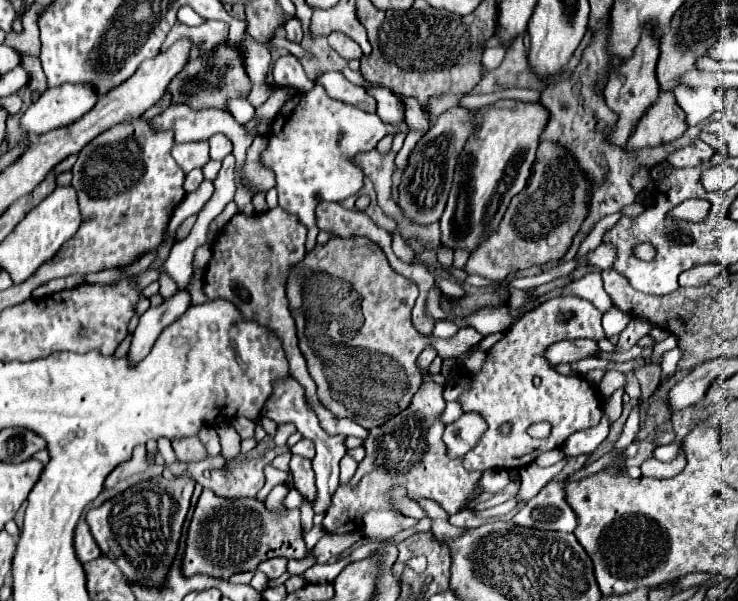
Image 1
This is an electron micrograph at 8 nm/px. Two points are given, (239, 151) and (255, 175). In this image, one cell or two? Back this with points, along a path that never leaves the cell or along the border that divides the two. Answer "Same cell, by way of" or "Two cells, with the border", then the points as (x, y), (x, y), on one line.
Two cells, with the border (253, 137), (252, 145), (246, 152), (241, 169), (241, 183), (253, 194)

